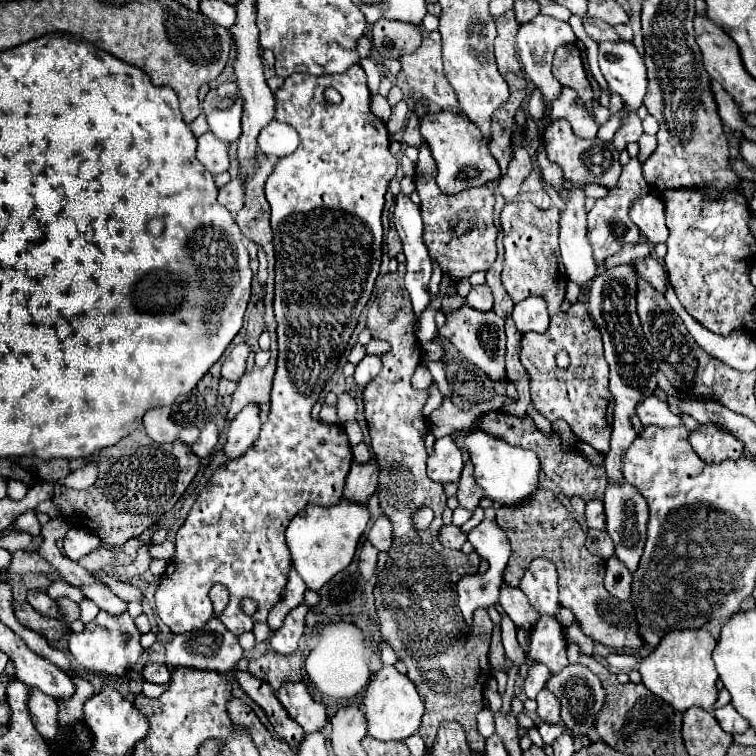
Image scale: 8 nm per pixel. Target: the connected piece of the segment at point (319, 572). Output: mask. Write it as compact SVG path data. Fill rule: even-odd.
M340 499L336 505L306 505L288 525L286 543L292 553L292 565L304 579L308 589L320 591L320 587L330 581L338 571L344 571L358 547L358 541L370 521L366 505L358 501Z

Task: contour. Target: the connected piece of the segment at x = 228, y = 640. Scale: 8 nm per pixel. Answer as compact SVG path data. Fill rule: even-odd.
M214 615L202 629L196 633L184 633L174 635L174 639L166 645L166 663L174 667L192 667L202 671L216 671L216 673L228 673L236 667L236 663L244 657L242 647L238 645L238 639L224 627L224 623Z

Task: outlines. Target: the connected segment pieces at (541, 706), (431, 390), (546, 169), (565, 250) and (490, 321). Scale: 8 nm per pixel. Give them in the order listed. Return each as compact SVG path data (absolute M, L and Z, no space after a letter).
M542 689L538 693L536 701L538 701L538 715L540 715L542 721L546 721L546 723L560 723L560 703L550 691Z
M432 383L432 385L428 387L428 401L426 401L422 413L428 417L436 407L440 407L440 403L442 403L442 393L438 391L438 385Z
M544 143L540 145L540 153L538 153L538 167L540 167L540 173L544 177L546 183L550 183L554 189L562 189L562 183L564 183L564 177L562 177L562 171L558 169L558 165L554 165L552 161L548 161L546 153L544 153Z
M572 185L566 191L566 205L560 213L559 249L561 261L574 283L588 283L596 275L592 247L586 239L586 209L584 189Z
M464 305L456 315L448 315L446 323L438 327L438 335L446 341L450 341L468 361L478 365L490 381L494 383L506 383L506 333L504 333L504 321L496 313L482 313L468 305Z

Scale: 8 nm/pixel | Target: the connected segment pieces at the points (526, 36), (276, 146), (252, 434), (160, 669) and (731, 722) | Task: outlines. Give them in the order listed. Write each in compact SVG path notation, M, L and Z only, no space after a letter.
M538 15L536 19L532 19L530 23L520 25L520 29L518 29L518 37L516 37L518 55L520 55L520 61L524 65L526 75L530 77L530 81L534 83L534 87L540 89L540 93L542 93L544 113L546 115L550 113L550 103L554 99L558 99L558 95L562 93L562 85L554 79L554 75L550 71L552 69L552 55L554 55L556 47L574 43L574 41L576 41L576 35L574 35L574 31L572 31L572 27L568 23L558 21L554 17L546 17L546 15Z
M272 121L258 135L258 149L264 155L272 155L272 157L290 155L298 147L298 143L300 143L300 139L298 139L298 133L294 131L294 127L280 123L280 121Z
M248 403L248 407L242 409L232 419L232 425L228 431L228 441L224 445L226 457L236 459L236 457L244 455L244 451L256 441L260 427L262 427L262 423L260 423L258 403Z
M146 663L142 677L150 683L168 683L170 681L170 671L164 663Z
M728 703L726 707L720 707L714 711L714 717L718 719L720 727L728 733L742 733L748 729L748 723L744 721L742 715L738 715L738 711L734 711L734 707Z

